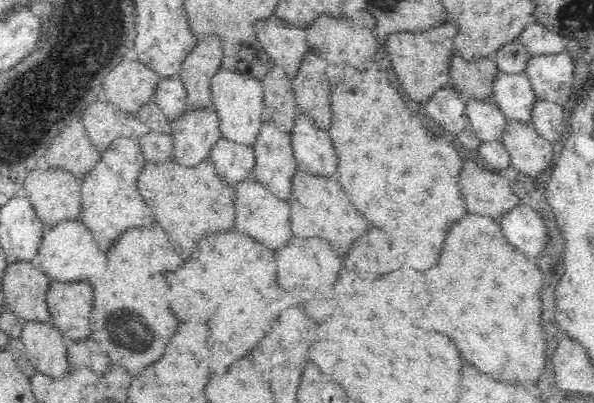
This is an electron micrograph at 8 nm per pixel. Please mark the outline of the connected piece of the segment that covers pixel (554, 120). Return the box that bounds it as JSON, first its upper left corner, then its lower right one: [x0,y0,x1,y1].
[531,98,564,143]

